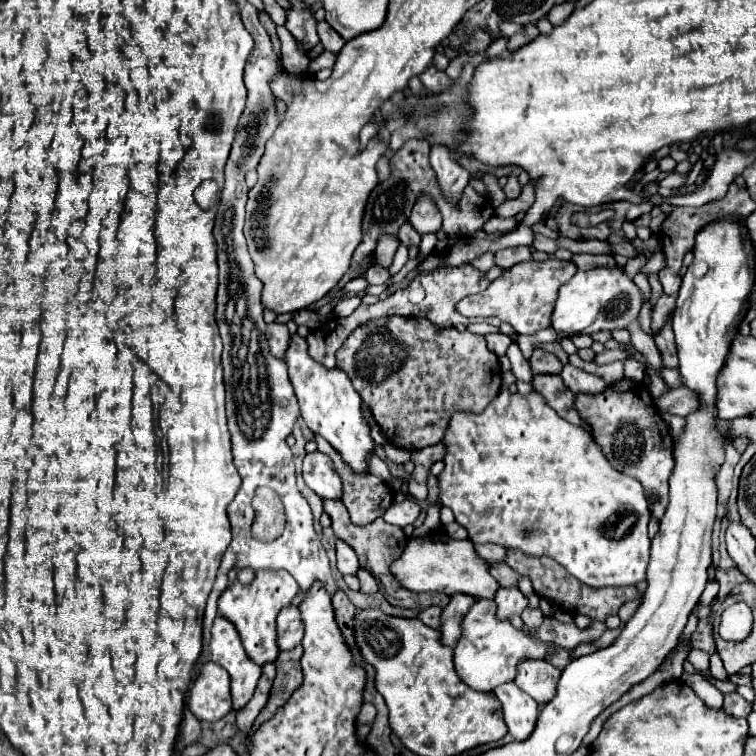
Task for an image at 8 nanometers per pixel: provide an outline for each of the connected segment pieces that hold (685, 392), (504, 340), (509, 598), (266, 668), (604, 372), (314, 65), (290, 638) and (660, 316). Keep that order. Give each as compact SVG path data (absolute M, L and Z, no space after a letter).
M677 387L677 389L667 389L657 401L655 405L669 413L669 415L679 415L679 417L685 417L687 413L695 411L699 401L697 401L697 395L693 391L689 391L687 387Z
M491 333L491 335L487 335L485 339L487 339L489 349L491 349L495 355L499 355L499 357L505 355L507 347L513 343L513 339L511 339L509 335L503 335L503 333Z
M501 587L495 595L495 603L497 603L497 617L507 619L513 613L517 615L523 613L523 609L527 607L527 597L519 591L519 587Z
M267 663L263 665L263 675L259 679L259 685L255 689L255 695L253 699L237 713L237 727L243 731L243 733L249 733L257 715L261 713L261 709L265 707L267 699L269 699L269 691L271 691L271 685L273 685L273 679L275 679L275 665L273 663Z
M615 361L615 363L607 363L607 365L599 365L601 373L595 373L595 375L599 375L607 385L612 385L615 381L623 379L623 368L621 361Z
M323 51L315 61L311 61L309 65L309 73L317 73L319 69L325 69L325 67L333 67L335 65L335 53L329 53L329 51Z
M293 605L285 607L277 615L277 643L279 649L293 649L301 643L303 639L303 621L301 621L301 611Z
M665 293L655 301L653 311L651 311L651 331L653 335L659 333L659 329L663 329L663 325L671 319L671 313L675 309L675 297L667 297Z

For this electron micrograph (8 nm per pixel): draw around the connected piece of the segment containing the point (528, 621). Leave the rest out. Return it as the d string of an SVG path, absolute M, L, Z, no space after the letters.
M527 607L525 613L521 615L521 619L523 619L523 623L525 623L527 627L537 629L537 627L543 623L543 613L541 613L539 609L531 609L531 607Z

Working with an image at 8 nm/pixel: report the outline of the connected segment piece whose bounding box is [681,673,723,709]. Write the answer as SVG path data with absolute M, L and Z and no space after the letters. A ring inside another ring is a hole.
M683 673L681 677L689 687L695 689L695 693L713 709L719 709L723 705L723 693L719 689L715 689L703 675L687 675Z

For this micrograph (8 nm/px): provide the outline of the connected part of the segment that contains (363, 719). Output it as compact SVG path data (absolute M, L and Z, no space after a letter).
M365 703L365 705L363 705L363 709L361 709L361 713L359 713L359 717L357 717L357 721L359 721L359 723L373 725L373 721L375 721L375 715L377 715L377 709L375 709L375 705L371 705L371 703Z

